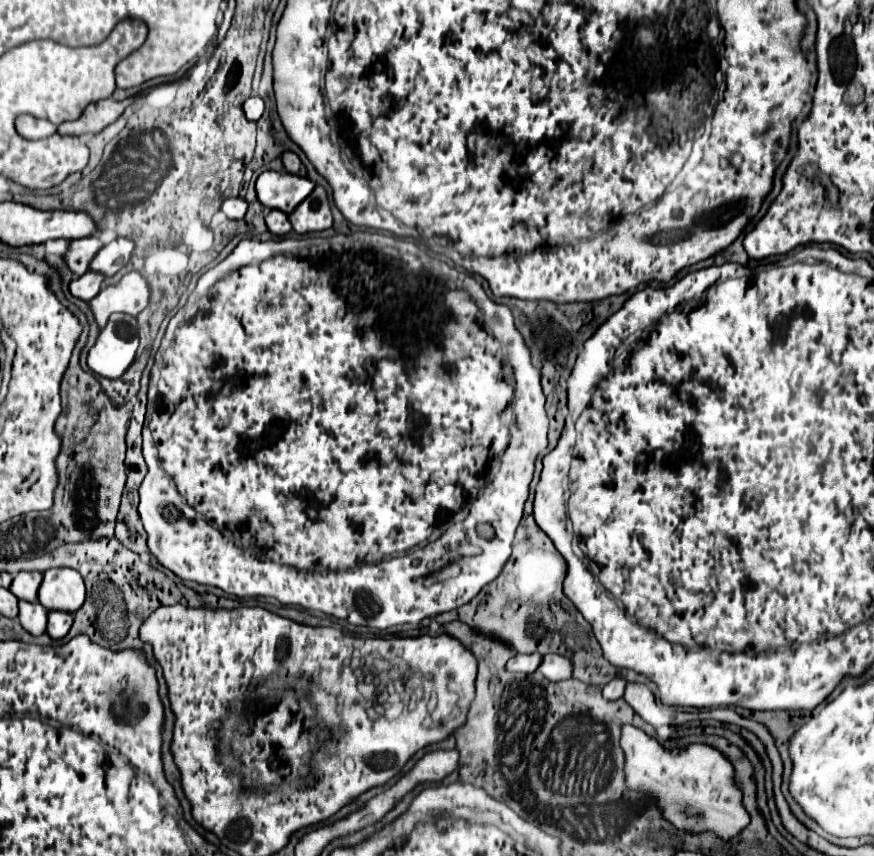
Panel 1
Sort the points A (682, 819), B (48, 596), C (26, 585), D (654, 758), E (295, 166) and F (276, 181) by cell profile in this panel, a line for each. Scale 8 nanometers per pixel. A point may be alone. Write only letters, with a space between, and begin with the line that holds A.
A D
B
C
E
F

